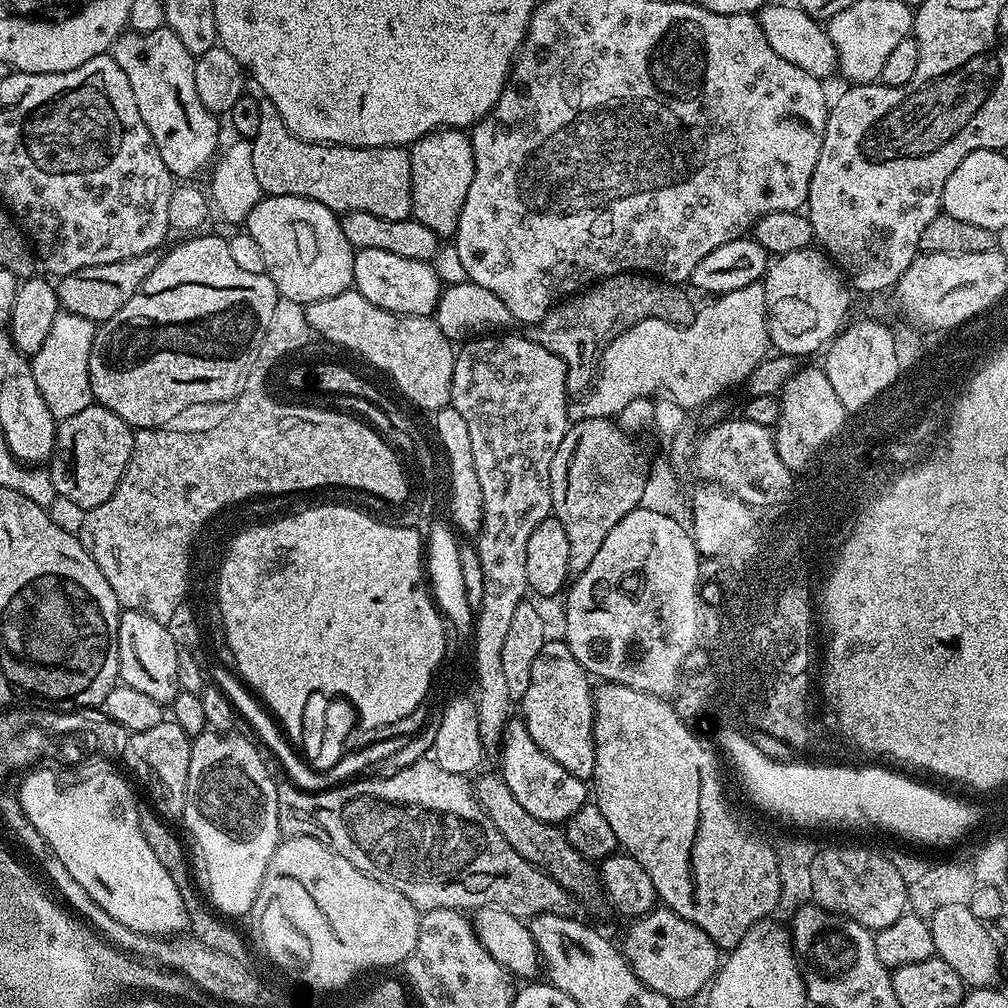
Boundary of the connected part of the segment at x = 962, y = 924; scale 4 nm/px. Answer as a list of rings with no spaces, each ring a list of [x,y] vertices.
[[[967,904],[942,906],[930,917],[934,950],[950,965],[969,989],[991,988],[1002,972],[1001,949],[988,933],[989,925],[970,914]]]

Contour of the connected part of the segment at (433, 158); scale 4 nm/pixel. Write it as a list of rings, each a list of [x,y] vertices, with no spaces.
[[[437,128],[410,145],[410,174],[412,175],[412,216],[422,226],[430,226],[441,238],[455,237],[466,190],[474,179],[474,150],[472,138],[459,128]]]

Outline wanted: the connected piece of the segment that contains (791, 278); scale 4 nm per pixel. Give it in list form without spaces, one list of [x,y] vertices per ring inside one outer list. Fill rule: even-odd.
[[[809,246],[775,257],[762,281],[766,294],[768,338],[781,355],[807,357],[839,335],[850,308],[850,286],[823,249]]]

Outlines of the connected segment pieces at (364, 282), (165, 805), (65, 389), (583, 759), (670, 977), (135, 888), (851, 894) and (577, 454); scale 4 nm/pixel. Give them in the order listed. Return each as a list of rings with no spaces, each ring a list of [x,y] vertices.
[[[362,248],[354,258],[355,291],[366,298],[374,306],[387,312],[396,312],[400,316],[431,317],[438,306],[438,298],[442,291],[440,276],[432,269],[433,265],[426,260],[402,258],[398,254],[390,254],[386,250]]]
[[[166,718],[150,730],[131,733],[128,739],[128,760],[141,772],[140,780],[152,795],[155,811],[165,821],[179,821],[186,802],[186,778],[190,778],[190,750],[193,737],[182,730],[175,720]]]
[[[61,310],[56,313],[50,332],[46,334],[46,342],[31,353],[34,382],[38,382],[38,391],[57,421],[70,418],[70,414],[78,414],[78,410],[86,410],[94,403],[90,386],[90,350],[96,329],[93,321]]]
[[[548,638],[542,646],[542,650],[539,650],[531,667],[530,686],[527,687],[522,701],[522,707],[524,707],[522,719],[530,738],[534,738],[534,742],[542,751],[550,754],[550,758],[554,758],[554,762],[558,762],[558,766],[570,770],[570,774],[574,774],[574,778],[585,782],[591,781],[594,770],[593,695],[593,681],[589,674],[584,671],[583,666],[574,658],[574,654],[570,652],[570,646],[565,644],[563,639]]]
[[[657,906],[644,916],[637,916],[631,921],[632,924],[624,932],[624,944],[622,953],[625,960],[637,980],[641,980],[650,990],[670,998],[674,1002],[688,1000],[705,991],[713,981],[713,977],[719,971],[722,963],[722,949],[718,947],[694,922],[682,918],[677,912],[671,912],[669,908]]]
[[[97,770],[96,779],[67,791],[57,788],[52,776],[40,773],[32,776],[24,785],[24,807],[35,820],[38,834],[42,834],[62,866],[66,866],[70,878],[74,878],[74,882],[78,882],[78,886],[82,886],[82,890],[90,894],[90,898],[94,898],[94,902],[98,902],[98,906],[102,906],[102,910],[106,910],[114,922],[122,922],[122,926],[149,938],[172,938],[189,927],[187,908],[174,878],[170,878],[165,866],[158,862],[143,837],[139,825],[138,798],[118,773]]]
[[[824,846],[819,849],[819,852],[816,854],[814,861],[812,862],[811,867],[811,881],[812,881],[812,900],[813,903],[819,905],[820,908],[826,909],[828,912],[836,912],[840,915],[850,917],[852,921],[858,922],[862,926],[866,926],[868,929],[873,932],[880,931],[887,928],[887,926],[892,926],[894,922],[898,920],[902,915],[905,915],[905,912],[908,908],[908,898],[906,892],[906,886],[903,881],[903,878],[900,876],[896,865],[892,860],[886,855],[882,856],[880,853],[870,850],[868,848],[862,848],[860,846]]]
[[[584,419],[575,421],[568,429],[550,466],[550,488],[553,517],[562,522],[569,539],[570,574],[583,573],[596,556],[601,542],[615,524],[626,514],[639,507],[645,486],[644,466],[640,464],[638,450],[613,419]]]

